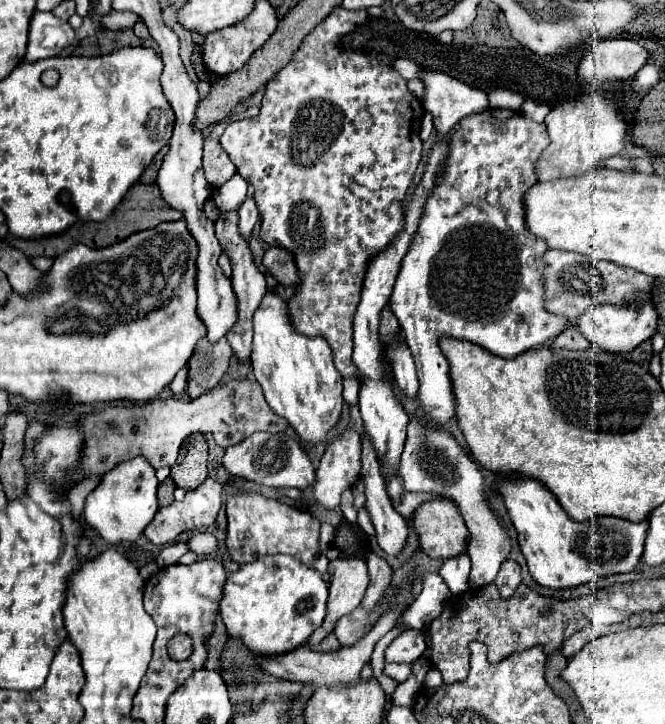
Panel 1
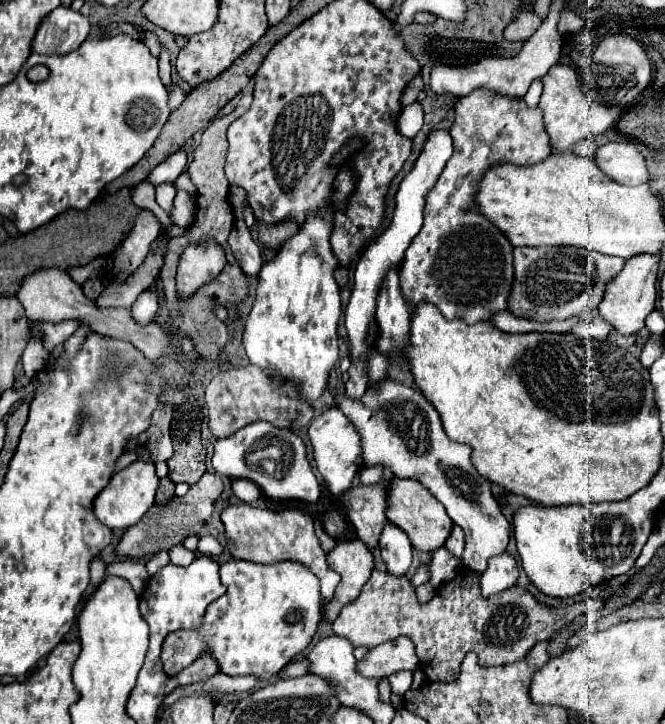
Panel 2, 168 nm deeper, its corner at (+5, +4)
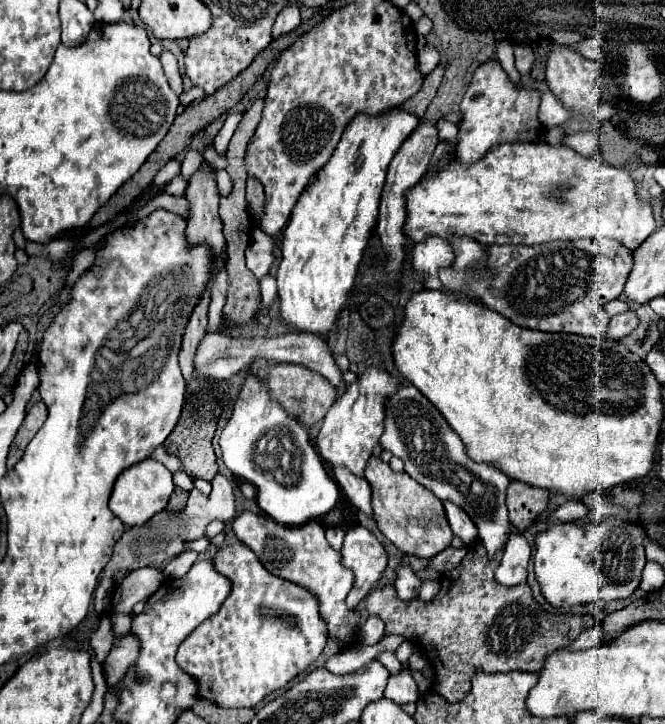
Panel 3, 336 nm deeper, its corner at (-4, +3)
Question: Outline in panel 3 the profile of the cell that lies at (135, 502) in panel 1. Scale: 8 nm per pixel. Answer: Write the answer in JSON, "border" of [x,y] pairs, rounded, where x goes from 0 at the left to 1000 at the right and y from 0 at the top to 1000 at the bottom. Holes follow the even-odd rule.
{"border":[[[223,633],[223,635],[214,635],[208,641],[195,644],[192,649],[186,649],[177,657],[177,666],[171,671],[171,680],[165,685],[165,704],[189,727],[211,727],[211,724],[223,721],[232,710],[238,710],[241,704],[250,702],[259,677],[262,677],[262,666],[259,666],[256,649],[247,646],[241,638]]]}

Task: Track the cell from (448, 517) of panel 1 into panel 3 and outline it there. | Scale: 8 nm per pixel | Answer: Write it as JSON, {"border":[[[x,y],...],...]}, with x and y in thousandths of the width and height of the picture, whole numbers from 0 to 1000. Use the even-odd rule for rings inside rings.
{"border":[[[559,630],[559,638],[556,644],[550,644],[550,655],[547,660],[556,666],[556,674],[559,674],[559,702],[562,702],[562,718],[568,724],[568,729],[574,732],[574,738],[608,765],[623,765],[623,768],[632,768],[632,771],[650,771],[656,768],[659,762],[671,760],[680,749],[680,732],[677,732],[677,724],[674,724],[674,715],[671,715],[671,707],[668,707],[668,696],[644,677],[644,674],[635,674],[632,666],[626,666],[623,660],[617,660],[611,652],[602,652],[595,655],[580,638],[574,638],[571,633]]]}

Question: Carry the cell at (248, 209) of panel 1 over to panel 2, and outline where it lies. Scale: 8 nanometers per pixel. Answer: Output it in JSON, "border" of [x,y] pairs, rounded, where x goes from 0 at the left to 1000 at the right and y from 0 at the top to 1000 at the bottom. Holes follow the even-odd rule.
{"border":[[[365,302],[353,305],[353,314],[350,314],[347,327],[344,327],[344,338],[347,338],[350,352],[359,360],[365,377],[371,383],[386,383],[392,369],[395,369],[395,358],[392,358],[389,341],[377,330],[377,322],[374,322],[374,316],[371,316]]]}

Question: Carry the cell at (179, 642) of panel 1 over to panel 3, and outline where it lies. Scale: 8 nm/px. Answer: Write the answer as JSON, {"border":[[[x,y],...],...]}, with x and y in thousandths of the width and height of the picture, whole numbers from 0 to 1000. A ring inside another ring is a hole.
{"border":[[[364,751],[337,754],[319,771],[328,790],[334,790],[349,804],[349,818],[331,837],[325,848],[307,856],[286,878],[271,890],[265,903],[265,917],[298,939],[301,964],[313,964],[328,975],[340,978],[376,978],[394,970],[403,959],[427,950],[439,936],[457,928],[487,898],[493,884],[493,865],[481,851],[478,826],[445,804],[427,801],[406,793],[382,762]]]}

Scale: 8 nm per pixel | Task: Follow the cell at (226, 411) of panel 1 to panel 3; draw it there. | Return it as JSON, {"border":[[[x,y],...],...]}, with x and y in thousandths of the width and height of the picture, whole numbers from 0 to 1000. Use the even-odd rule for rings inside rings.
{"border":[[[409,503],[403,508],[403,519],[397,522],[397,533],[403,536],[403,544],[412,555],[418,555],[433,575],[451,580],[454,588],[472,588],[475,583],[481,583],[487,577],[487,572],[493,569],[493,564],[505,555],[505,539],[502,533],[496,533],[496,528],[490,528],[490,522],[484,522],[481,517],[475,517],[472,511],[463,511],[454,503]]]}

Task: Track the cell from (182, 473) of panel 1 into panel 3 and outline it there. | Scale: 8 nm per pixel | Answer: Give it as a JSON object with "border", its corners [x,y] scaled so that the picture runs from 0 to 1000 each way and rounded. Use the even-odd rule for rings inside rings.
{"border":[[[292,519],[280,539],[283,539],[283,547],[280,547],[280,558],[274,564],[274,572],[271,572],[271,599],[262,594],[250,610],[247,610],[247,619],[262,627],[265,633],[271,633],[274,644],[277,644],[277,652],[286,657],[286,660],[304,660],[304,663],[319,663],[328,652],[328,641],[325,641],[325,627],[322,627],[322,619],[319,619],[319,602],[325,597],[325,583],[328,583],[328,575],[331,575],[331,566],[334,566],[334,541],[331,541],[331,528],[319,525],[319,522],[307,522],[307,519]]]}

